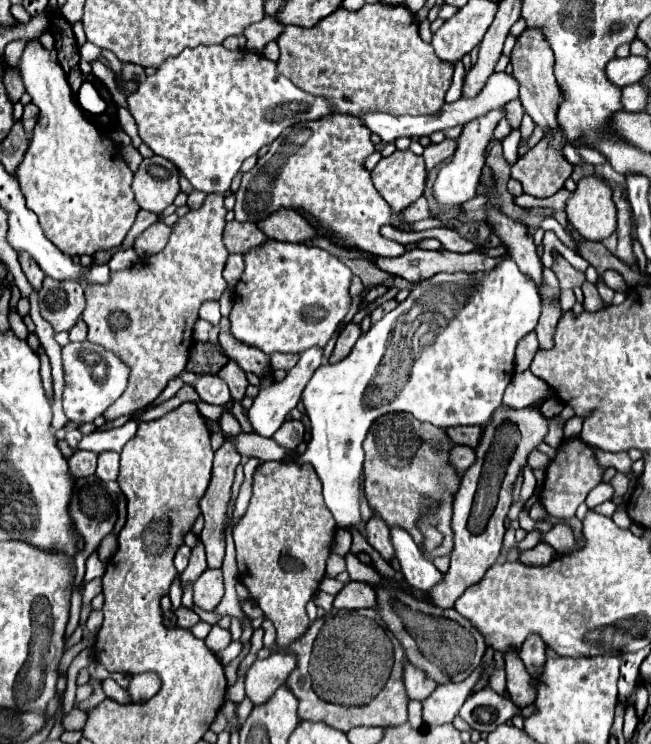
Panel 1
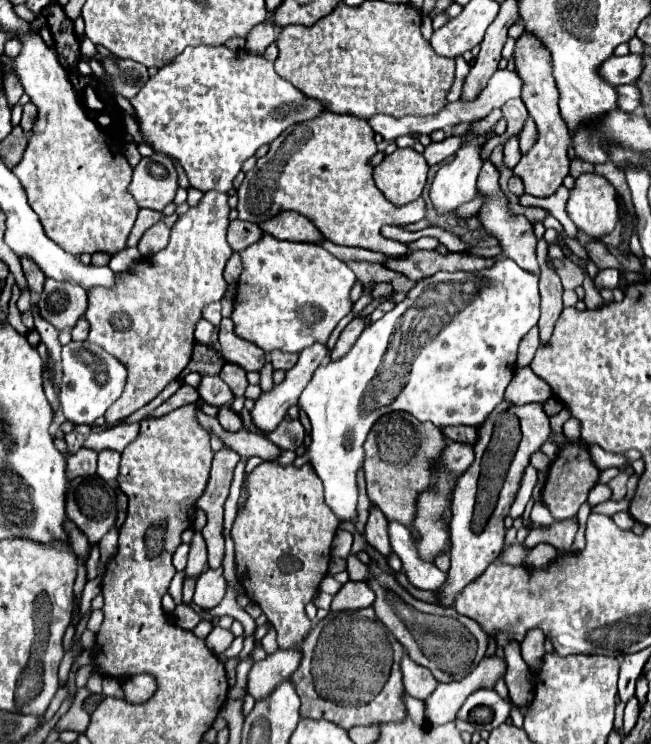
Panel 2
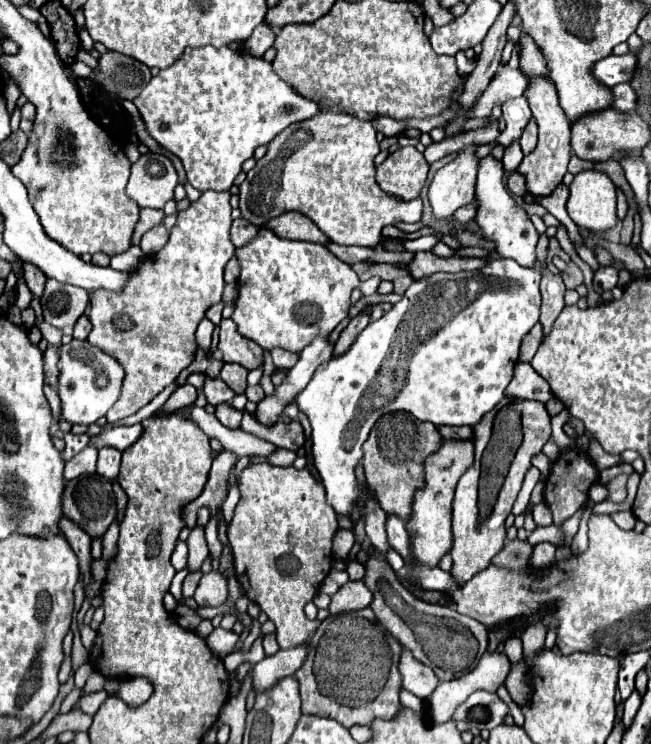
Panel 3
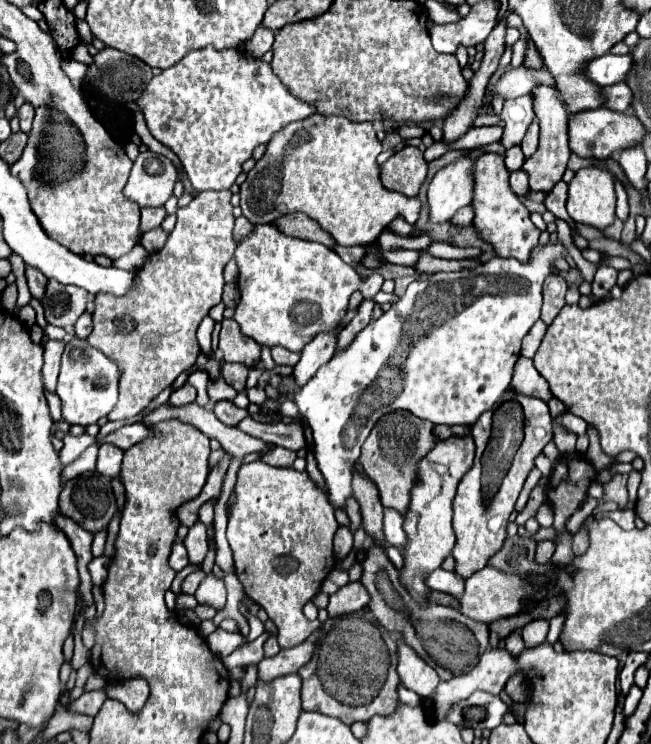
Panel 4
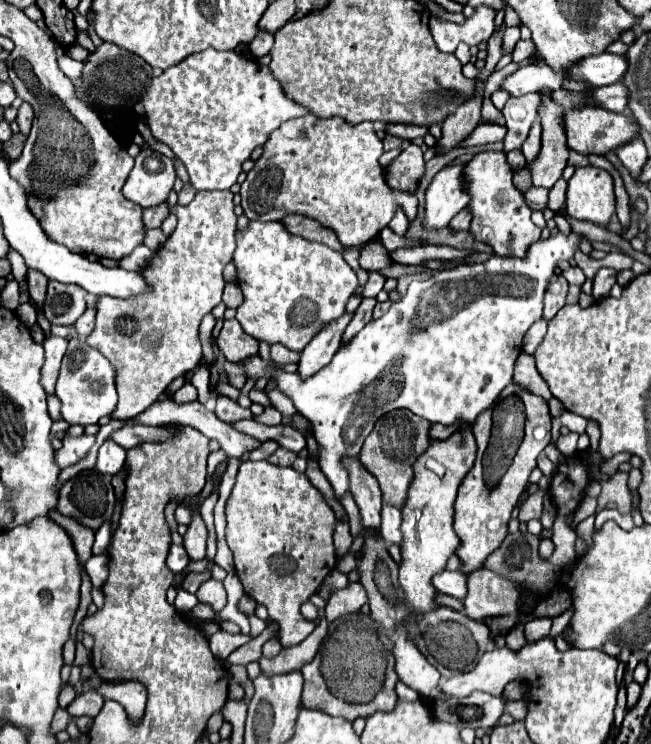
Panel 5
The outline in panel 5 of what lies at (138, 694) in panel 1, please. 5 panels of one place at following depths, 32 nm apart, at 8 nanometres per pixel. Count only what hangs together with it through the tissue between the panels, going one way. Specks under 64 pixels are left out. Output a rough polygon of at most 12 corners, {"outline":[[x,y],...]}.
{"outline":[[138,680],[104,682],[98,692],[116,700],[132,720],[146,706],[146,686]]}

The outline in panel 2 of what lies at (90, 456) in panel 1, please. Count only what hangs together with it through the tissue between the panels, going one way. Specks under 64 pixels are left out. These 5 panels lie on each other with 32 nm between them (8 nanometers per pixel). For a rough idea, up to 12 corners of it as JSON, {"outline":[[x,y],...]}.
{"outline":[[94,450],[68,456],[68,478],[90,476],[97,469]]}

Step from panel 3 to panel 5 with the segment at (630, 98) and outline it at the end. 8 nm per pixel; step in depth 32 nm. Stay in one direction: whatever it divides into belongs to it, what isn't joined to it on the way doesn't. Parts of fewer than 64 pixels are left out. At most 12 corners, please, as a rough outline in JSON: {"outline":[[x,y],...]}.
{"outline":[[622,82],[596,88],[592,98],[600,108],[624,112],[628,88]]}

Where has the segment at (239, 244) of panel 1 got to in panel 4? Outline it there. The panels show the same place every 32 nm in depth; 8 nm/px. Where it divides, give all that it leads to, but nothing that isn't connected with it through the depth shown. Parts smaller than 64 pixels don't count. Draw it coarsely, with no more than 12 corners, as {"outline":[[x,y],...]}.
{"outline":[[244,216],[236,218],[234,240],[240,242],[252,232],[250,222]]}

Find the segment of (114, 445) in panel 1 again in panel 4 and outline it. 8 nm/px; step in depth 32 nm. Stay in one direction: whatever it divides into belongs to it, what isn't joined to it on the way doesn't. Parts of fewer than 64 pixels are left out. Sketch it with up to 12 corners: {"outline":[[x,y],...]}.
{"outline":[[144,424],[122,426],[110,432],[102,444],[116,444],[122,450],[144,440]]}

